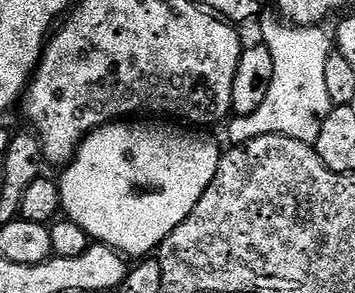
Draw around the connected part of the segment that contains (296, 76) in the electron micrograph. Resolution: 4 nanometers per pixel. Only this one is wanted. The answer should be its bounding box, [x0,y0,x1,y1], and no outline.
[227,19,334,145]

